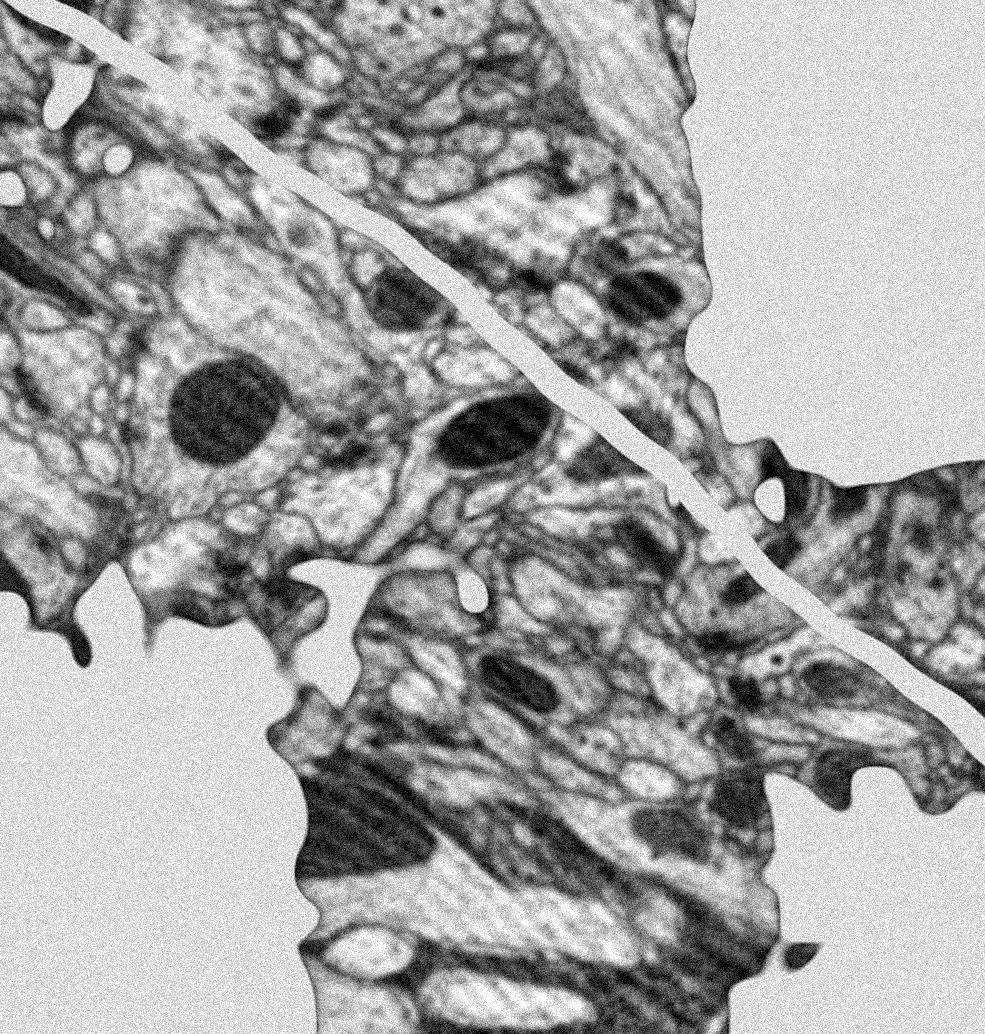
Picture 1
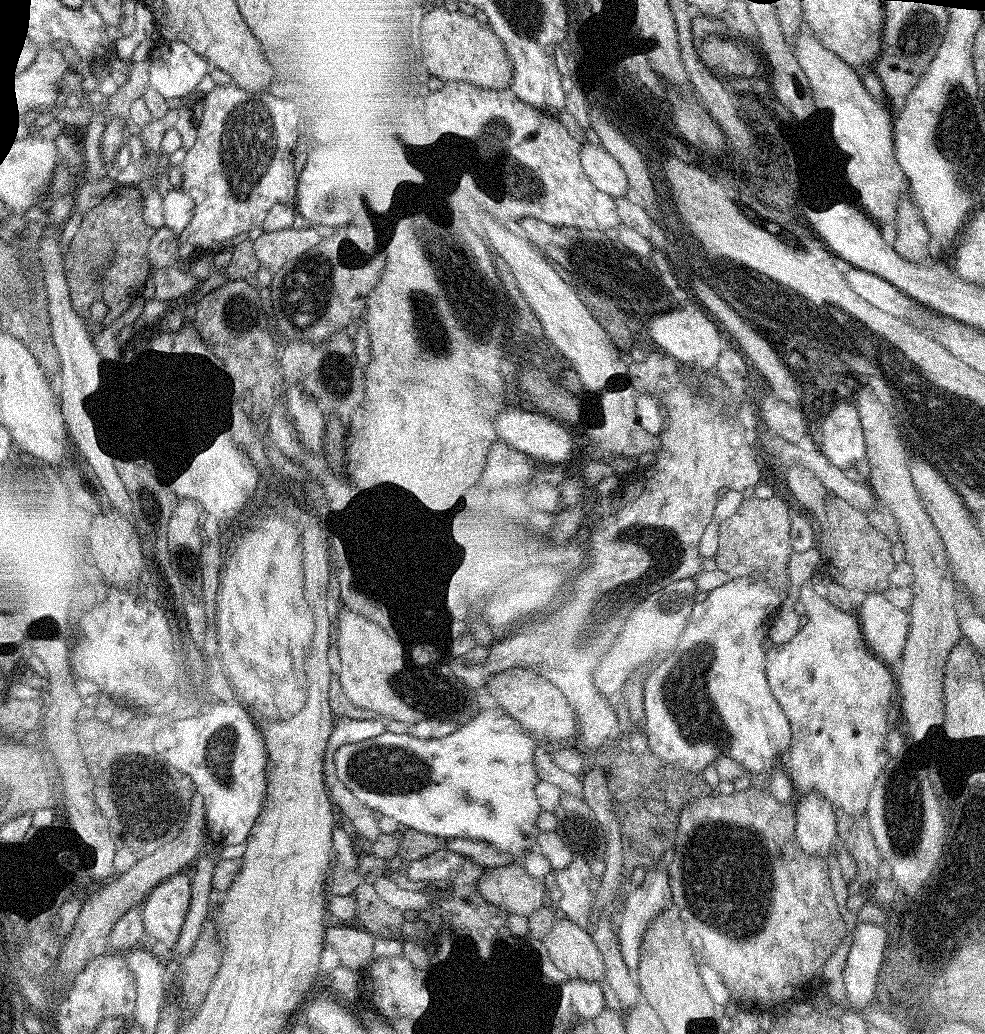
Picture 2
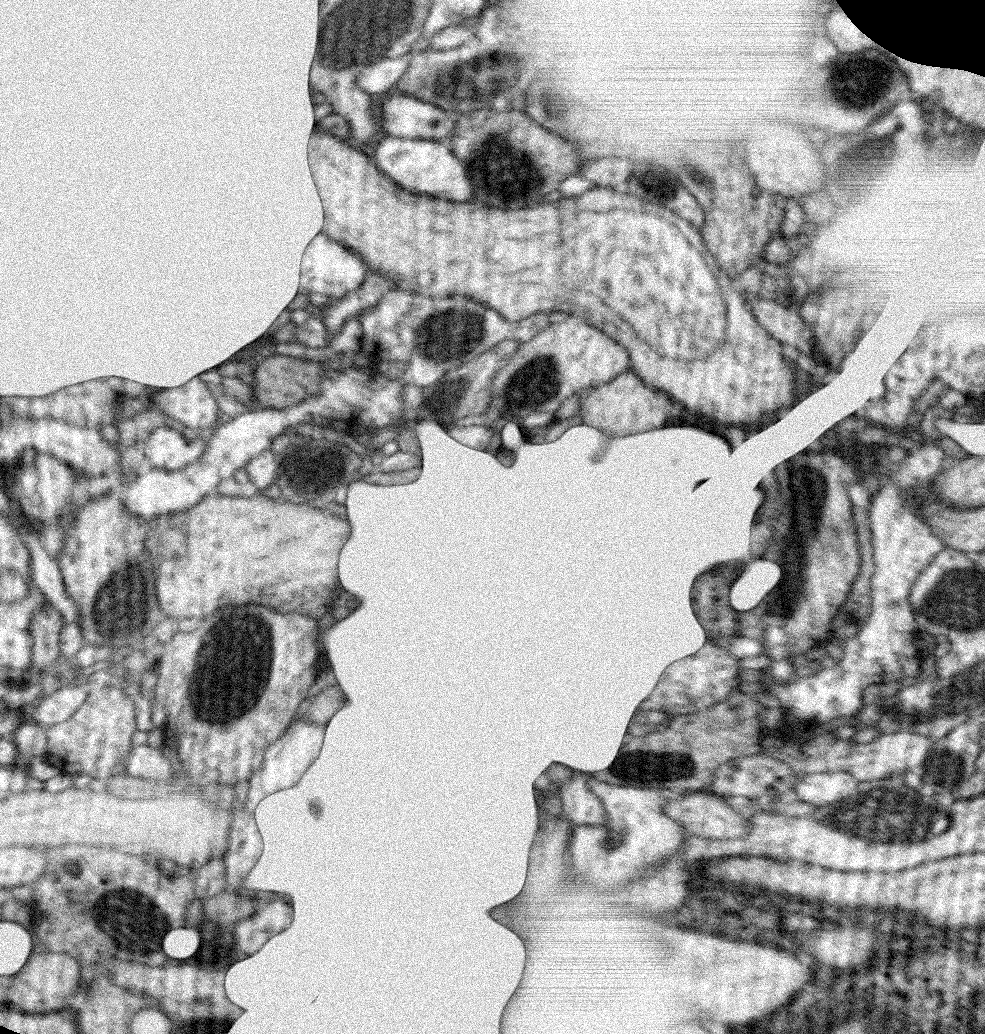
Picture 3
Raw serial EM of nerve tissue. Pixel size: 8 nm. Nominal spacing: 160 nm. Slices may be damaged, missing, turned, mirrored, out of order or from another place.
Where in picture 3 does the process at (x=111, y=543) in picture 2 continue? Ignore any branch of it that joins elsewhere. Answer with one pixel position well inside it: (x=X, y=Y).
(x=779, y=158)

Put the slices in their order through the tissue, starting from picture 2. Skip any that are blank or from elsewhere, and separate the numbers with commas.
2, 1, 3

